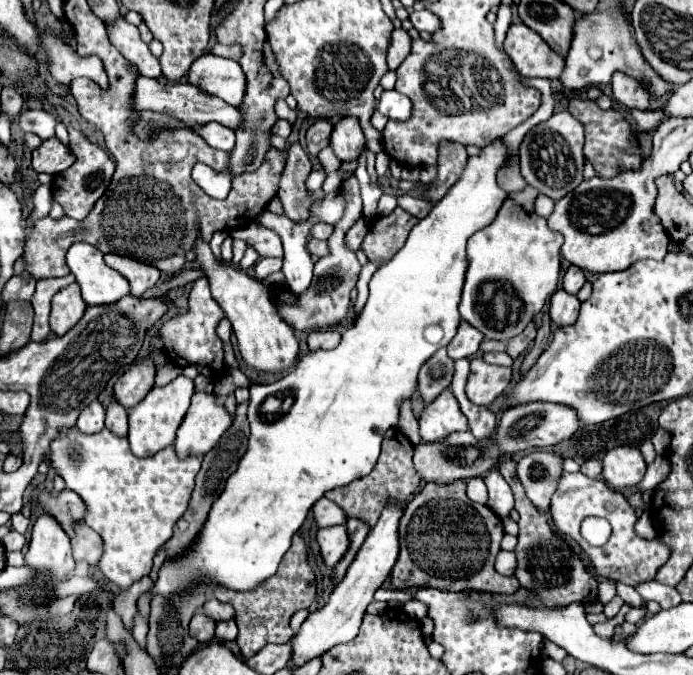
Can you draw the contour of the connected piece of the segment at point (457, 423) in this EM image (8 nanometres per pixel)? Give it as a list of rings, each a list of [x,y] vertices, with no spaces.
[[[444,389],[420,415],[420,437],[426,443],[442,441],[454,431],[466,429],[466,417],[460,413],[460,405],[450,389]]]

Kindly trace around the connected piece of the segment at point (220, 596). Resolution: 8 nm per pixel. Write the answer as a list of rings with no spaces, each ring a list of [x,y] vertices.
[[[294,535],[292,547],[284,555],[284,569],[278,569],[274,577],[264,581],[260,587],[256,587],[252,593],[246,591],[228,591],[224,587],[214,587],[214,597],[222,603],[230,603],[236,611],[236,623],[238,623],[238,637],[236,643],[240,647],[240,653],[250,659],[254,653],[258,653],[268,643],[284,643],[292,637],[290,617],[298,609],[308,609],[316,597],[316,577],[314,571],[308,565],[306,559],[306,545],[300,539],[300,535]]]

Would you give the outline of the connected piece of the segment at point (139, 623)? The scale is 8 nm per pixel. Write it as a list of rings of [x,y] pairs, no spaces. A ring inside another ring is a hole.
[[[138,613],[136,619],[134,619],[132,635],[134,635],[134,641],[138,643],[140,649],[146,649],[146,633],[148,633],[148,619],[144,619],[144,617]]]

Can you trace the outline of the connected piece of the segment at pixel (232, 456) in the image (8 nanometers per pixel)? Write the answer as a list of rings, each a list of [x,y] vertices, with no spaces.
[[[248,403],[238,405],[232,427],[220,437],[218,445],[216,445],[214,449],[210,449],[210,451],[204,455],[202,467],[200,467],[198,477],[196,477],[196,487],[194,487],[194,493],[192,493],[190,505],[188,505],[186,513],[180,517],[180,521],[176,523],[176,527],[174,527],[174,535],[166,541],[166,553],[168,553],[168,557],[180,551],[178,545],[190,545],[190,543],[194,541],[194,537],[198,535],[198,531],[202,529],[202,525],[204,525],[204,521],[206,521],[206,515],[208,515],[208,511],[210,511],[212,501],[220,495],[220,491],[224,489],[226,477],[228,477],[230,473],[234,473],[234,469],[236,469],[240,457],[244,455],[244,451],[246,451],[246,443],[248,443],[248,435],[250,435],[248,419],[246,419],[246,405],[248,405]]]

